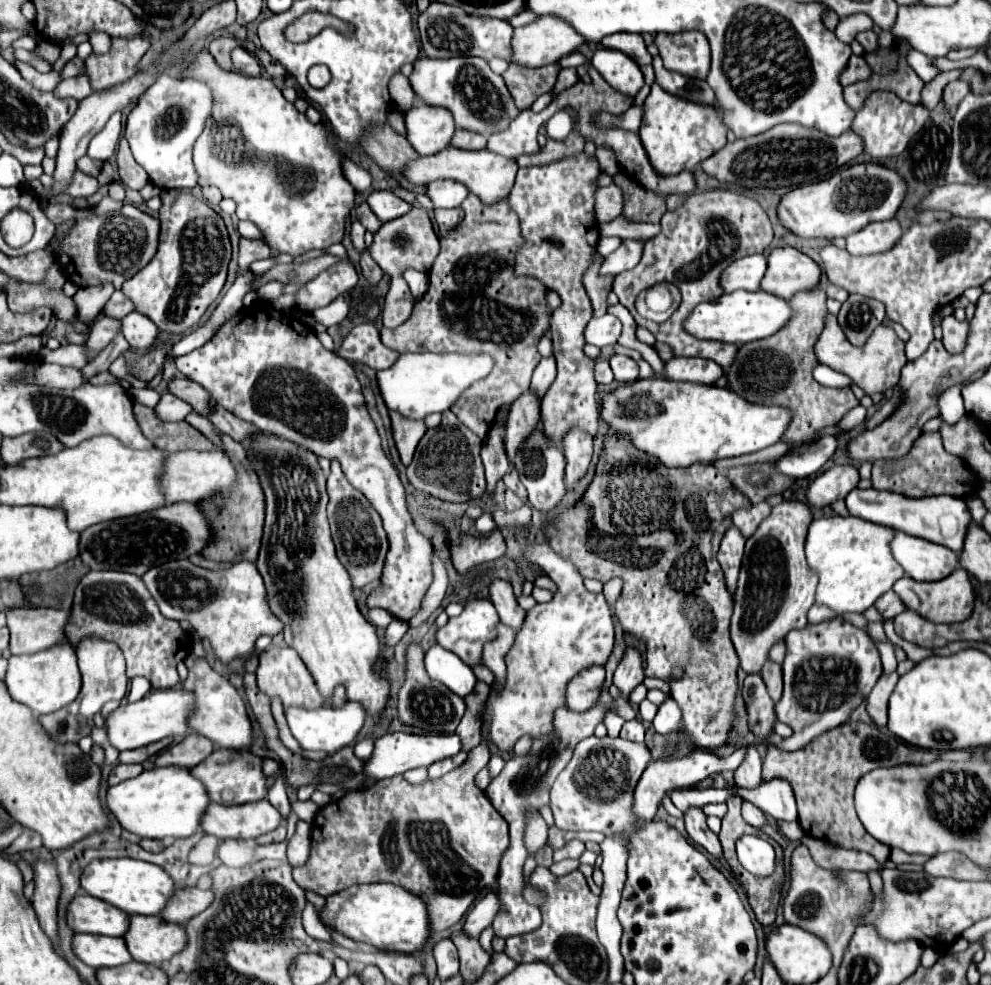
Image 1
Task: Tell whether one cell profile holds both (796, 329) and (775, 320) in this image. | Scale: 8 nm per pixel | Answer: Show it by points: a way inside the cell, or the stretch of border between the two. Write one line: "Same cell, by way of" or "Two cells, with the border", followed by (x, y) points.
Two cells, with the border (740, 346), (744, 346), (752, 341), (764, 340), (766, 337), (771, 337), (783, 330), (795, 317), (795, 309), (790, 305), (789, 300)

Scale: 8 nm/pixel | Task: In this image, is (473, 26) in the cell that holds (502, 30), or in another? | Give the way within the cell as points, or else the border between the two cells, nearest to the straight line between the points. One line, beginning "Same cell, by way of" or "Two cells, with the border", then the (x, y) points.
Same cell, by way of (488, 27)

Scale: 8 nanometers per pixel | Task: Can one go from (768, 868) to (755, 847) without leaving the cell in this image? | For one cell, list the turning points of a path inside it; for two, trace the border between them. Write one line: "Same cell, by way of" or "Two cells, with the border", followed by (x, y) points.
Same cell, by way of (767, 856)

